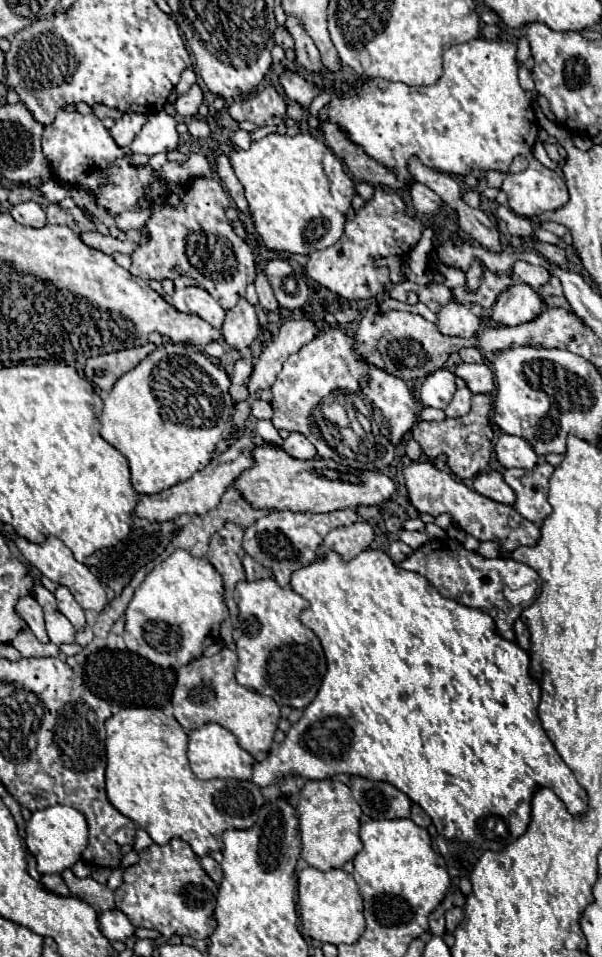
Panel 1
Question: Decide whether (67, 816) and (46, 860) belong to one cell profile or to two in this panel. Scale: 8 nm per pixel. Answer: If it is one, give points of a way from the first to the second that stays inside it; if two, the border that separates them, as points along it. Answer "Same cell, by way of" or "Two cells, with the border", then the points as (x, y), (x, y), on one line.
Same cell, by way of (77, 832), (70, 857), (47, 862)

